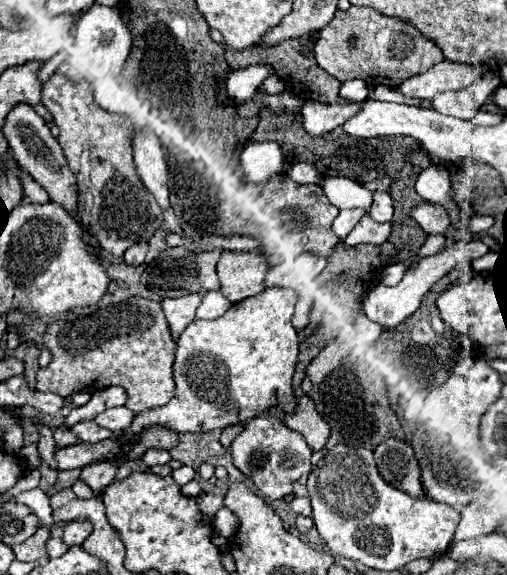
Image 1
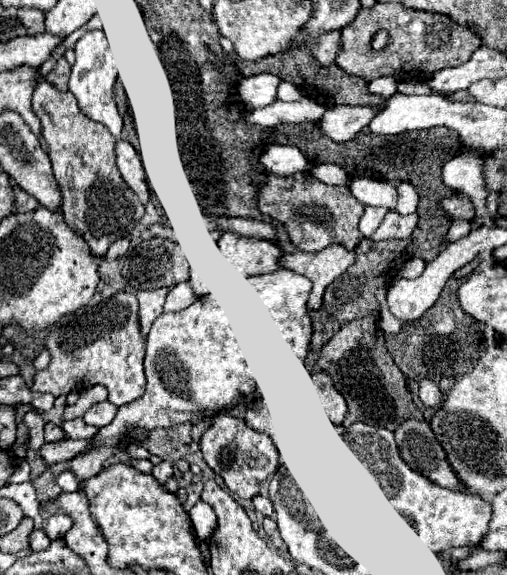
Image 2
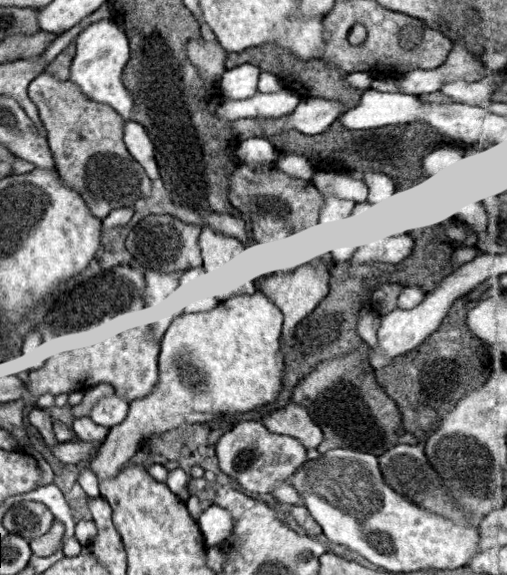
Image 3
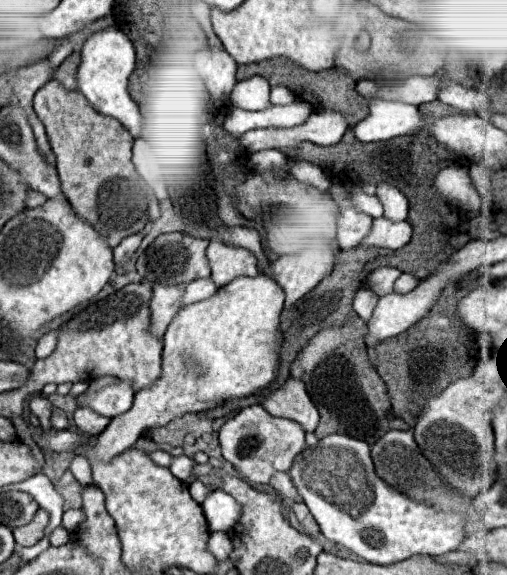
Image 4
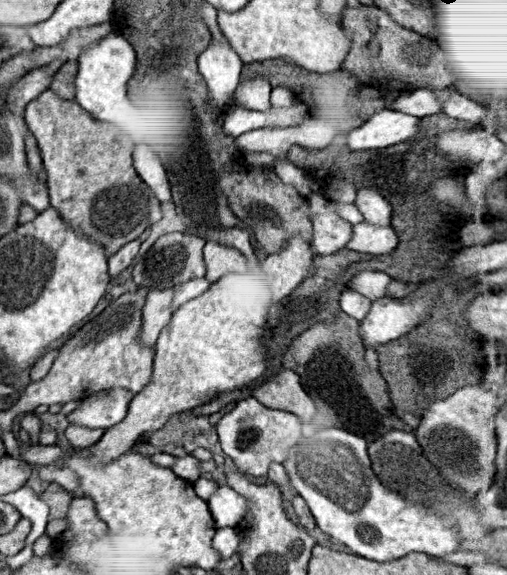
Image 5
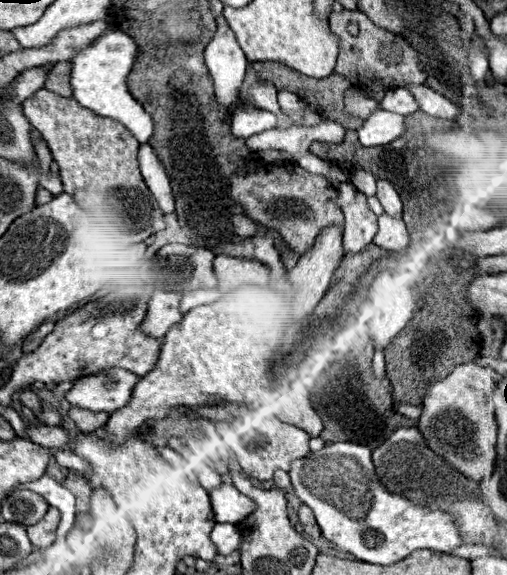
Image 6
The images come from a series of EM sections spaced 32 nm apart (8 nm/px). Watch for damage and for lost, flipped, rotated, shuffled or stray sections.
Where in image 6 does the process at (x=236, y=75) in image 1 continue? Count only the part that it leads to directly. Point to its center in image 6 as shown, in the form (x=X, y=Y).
(x=265, y=96)

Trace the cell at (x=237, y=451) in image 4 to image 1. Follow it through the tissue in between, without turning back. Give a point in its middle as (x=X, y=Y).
(x=275, y=459)

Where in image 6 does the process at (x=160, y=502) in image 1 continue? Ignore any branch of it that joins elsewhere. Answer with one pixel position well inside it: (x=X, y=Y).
(x=172, y=514)

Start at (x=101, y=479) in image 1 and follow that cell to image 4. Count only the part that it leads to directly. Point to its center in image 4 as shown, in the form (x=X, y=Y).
(x=223, y=349)

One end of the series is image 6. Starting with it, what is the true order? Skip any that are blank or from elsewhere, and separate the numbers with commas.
6, 5, 4, 3, 2, 1

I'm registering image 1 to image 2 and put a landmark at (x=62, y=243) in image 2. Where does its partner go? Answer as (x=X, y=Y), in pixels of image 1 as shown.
(x=74, y=238)

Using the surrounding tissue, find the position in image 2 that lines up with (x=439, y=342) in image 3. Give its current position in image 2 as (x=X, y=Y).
(x=435, y=316)

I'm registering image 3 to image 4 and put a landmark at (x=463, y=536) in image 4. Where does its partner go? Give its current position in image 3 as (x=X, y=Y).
(x=476, y=552)

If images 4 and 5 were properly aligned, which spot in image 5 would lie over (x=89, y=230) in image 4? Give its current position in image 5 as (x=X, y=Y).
(x=82, y=244)

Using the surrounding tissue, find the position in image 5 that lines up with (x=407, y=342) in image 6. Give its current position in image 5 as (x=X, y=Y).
(x=403, y=353)

